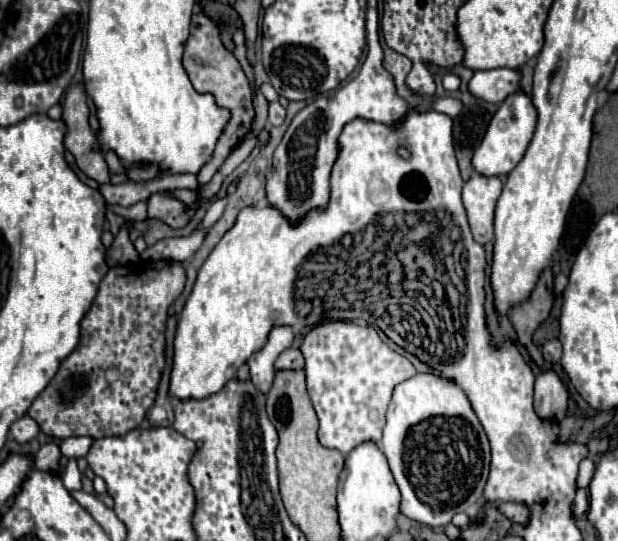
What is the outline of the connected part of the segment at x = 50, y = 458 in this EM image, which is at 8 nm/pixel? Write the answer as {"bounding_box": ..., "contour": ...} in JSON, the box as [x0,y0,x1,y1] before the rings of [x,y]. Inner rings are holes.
{"bounding_box":[35,442,61,472],"contour":[[[49,442],[45,446],[39,448],[39,452],[35,454],[35,468],[37,470],[45,470],[45,472],[55,472],[59,468],[59,458],[61,458],[61,450],[55,442]]]}

